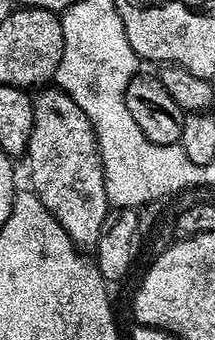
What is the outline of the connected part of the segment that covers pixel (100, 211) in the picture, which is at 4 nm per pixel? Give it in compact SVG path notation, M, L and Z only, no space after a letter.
M59 87L46 88L34 98L31 139L25 157L29 161L30 188L48 213L80 250L95 248L111 208L97 137L86 113Z

